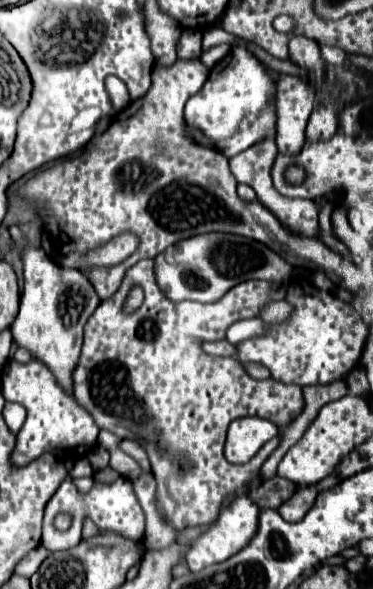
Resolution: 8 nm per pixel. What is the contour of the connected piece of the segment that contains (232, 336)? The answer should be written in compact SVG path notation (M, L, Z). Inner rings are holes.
M252 318L252 320L240 320L236 324L232 324L228 328L228 334L226 334L226 340L232 342L232 344L240 344L248 338L256 338L258 334L262 336L266 332L268 324L262 320L262 318Z

